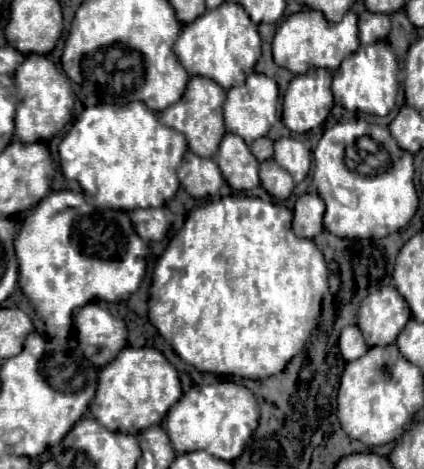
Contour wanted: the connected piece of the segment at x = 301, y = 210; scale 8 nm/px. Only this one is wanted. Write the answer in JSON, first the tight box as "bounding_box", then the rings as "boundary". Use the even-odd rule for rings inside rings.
{"bounding_box":[292,194,324,238],"boundary":[[[304,194],[296,200],[294,208],[294,222],[292,230],[300,238],[316,238],[324,226],[322,226],[322,216],[324,216],[324,202],[318,194]]]}

